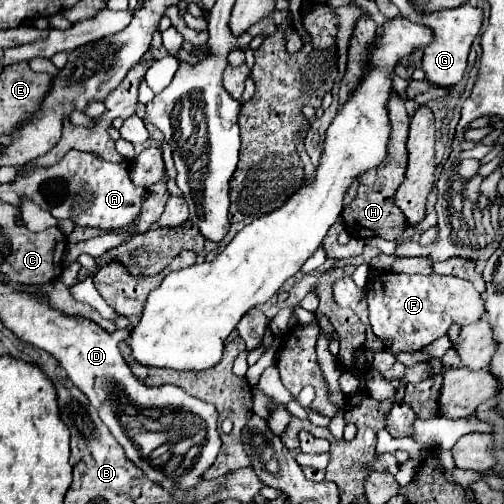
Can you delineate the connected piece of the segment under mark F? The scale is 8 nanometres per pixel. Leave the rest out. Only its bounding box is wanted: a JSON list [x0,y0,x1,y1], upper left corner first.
[367,272,485,356]

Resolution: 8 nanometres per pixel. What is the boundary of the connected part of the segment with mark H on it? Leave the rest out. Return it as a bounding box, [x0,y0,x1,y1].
[343,90,409,240]

